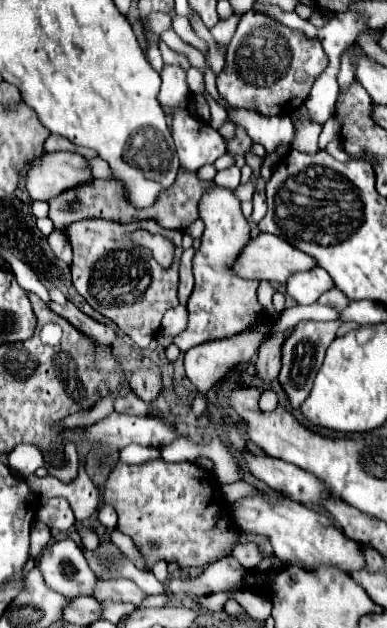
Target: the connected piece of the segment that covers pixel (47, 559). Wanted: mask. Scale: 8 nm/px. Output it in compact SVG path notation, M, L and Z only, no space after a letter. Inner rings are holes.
M73 539L49 543L37 563L45 583L61 595L73 599L93 595L97 575L91 571L81 547Z

